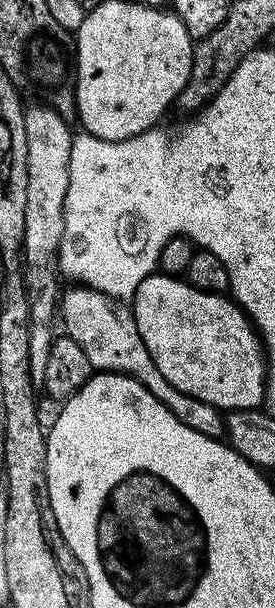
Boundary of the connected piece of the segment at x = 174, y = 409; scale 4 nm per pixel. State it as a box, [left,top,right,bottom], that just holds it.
[59,287,225,439]

